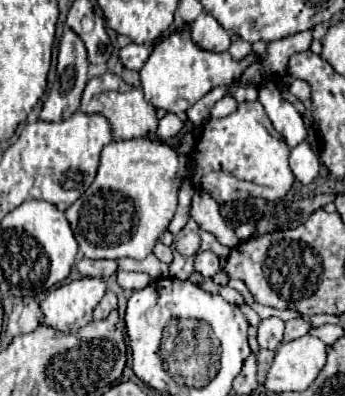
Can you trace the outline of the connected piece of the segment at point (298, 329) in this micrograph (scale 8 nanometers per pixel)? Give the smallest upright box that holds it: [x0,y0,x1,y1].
[283,317,311,343]

